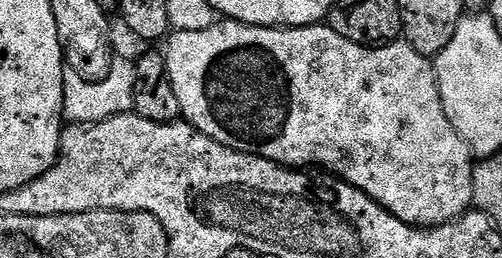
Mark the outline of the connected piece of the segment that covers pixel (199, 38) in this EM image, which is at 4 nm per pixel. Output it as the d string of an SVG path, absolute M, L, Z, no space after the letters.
M220 19L206 31L173 32L167 38L162 52L166 59L166 71L170 75L170 83L174 87L174 95L178 95L181 118L198 131L202 131L202 135L210 135L210 139L222 143L222 147L230 147L234 151L243 153L256 153L259 157L277 161L279 165L285 167L317 165L320 169L329 169L339 180L360 189L383 209L390 211L390 215L418 229L433 229L435 225L456 221L473 208L474 158L472 152L468 150L468 144L460 138L454 123L450 123L442 107L442 95L438 91L435 64L418 51L414 51L414 47L410 47L407 41L401 39L387 45L369 47L350 43L350 39L342 39L342 35L338 35L338 31L331 29L327 23L307 25L301 29L283 27L271 29L261 25L244 25L241 21Z

